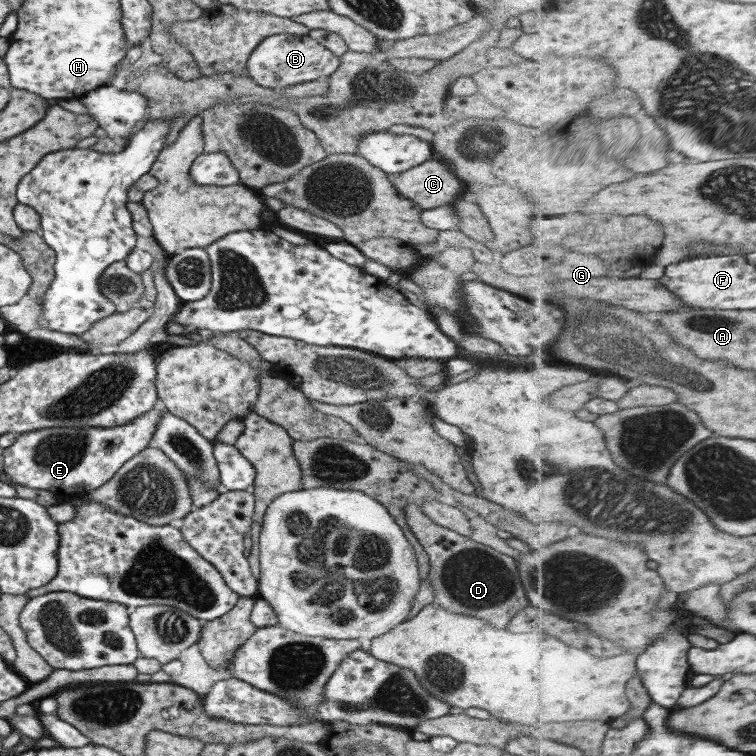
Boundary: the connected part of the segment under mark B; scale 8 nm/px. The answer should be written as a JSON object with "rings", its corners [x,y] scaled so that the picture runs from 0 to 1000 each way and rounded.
{"rings":[[[374,44],[348,50],[337,61],[325,79],[325,95],[337,111],[364,118],[433,103],[446,91],[450,82],[448,74],[438,71],[426,58],[417,57],[409,48]]]}

